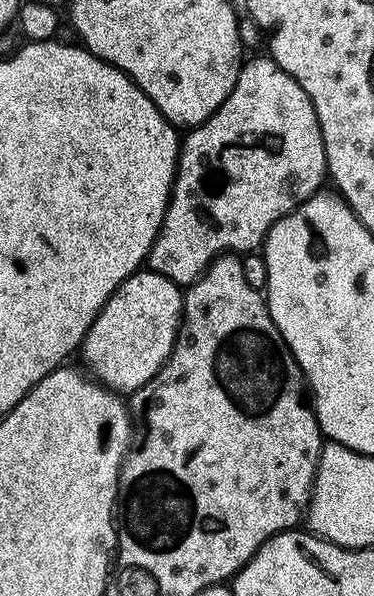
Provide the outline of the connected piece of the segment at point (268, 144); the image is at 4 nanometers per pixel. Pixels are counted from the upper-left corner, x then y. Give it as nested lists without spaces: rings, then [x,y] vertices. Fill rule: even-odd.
[[[262,54],[262,56],[255,57],[254,60],[246,59],[241,65],[239,78],[235,82],[231,94],[227,94],[223,106],[219,106],[219,110],[215,110],[215,114],[211,114],[211,118],[207,122],[197,125],[196,128],[188,129],[184,133],[181,140],[181,152],[177,156],[177,176],[173,179],[173,193],[169,196],[169,205],[165,211],[159,234],[149,251],[148,271],[163,274],[163,278],[182,286],[194,284],[210,271],[212,264],[209,263],[220,252],[249,254],[260,249],[264,245],[265,235],[271,230],[271,226],[275,226],[275,222],[279,222],[279,218],[291,214],[307,198],[318,195],[322,191],[321,183],[326,183],[326,180],[323,134],[311,98],[307,98],[307,94],[303,94],[303,86],[299,86],[299,82],[295,82],[295,78],[291,78],[291,74],[287,74],[287,70],[280,68],[268,55]]]

